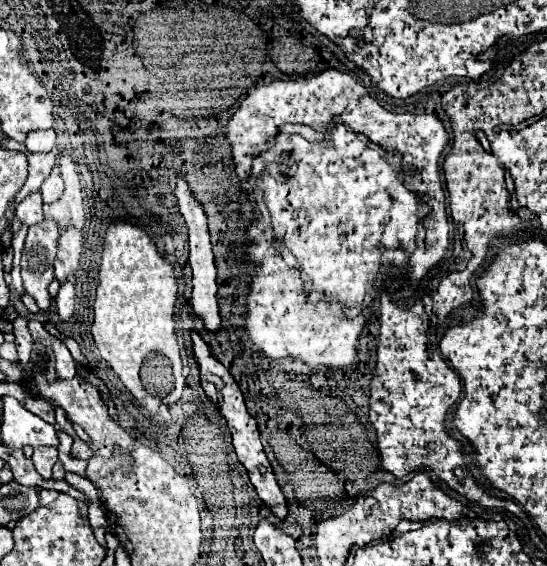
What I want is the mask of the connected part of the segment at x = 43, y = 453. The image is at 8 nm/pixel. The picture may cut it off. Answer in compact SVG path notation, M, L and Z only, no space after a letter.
M38 447L38 449L34 449L32 463L34 463L36 471L38 471L44 479L50 479L50 477L52 477L52 467L54 467L56 461L58 461L58 451L56 451L56 447Z

